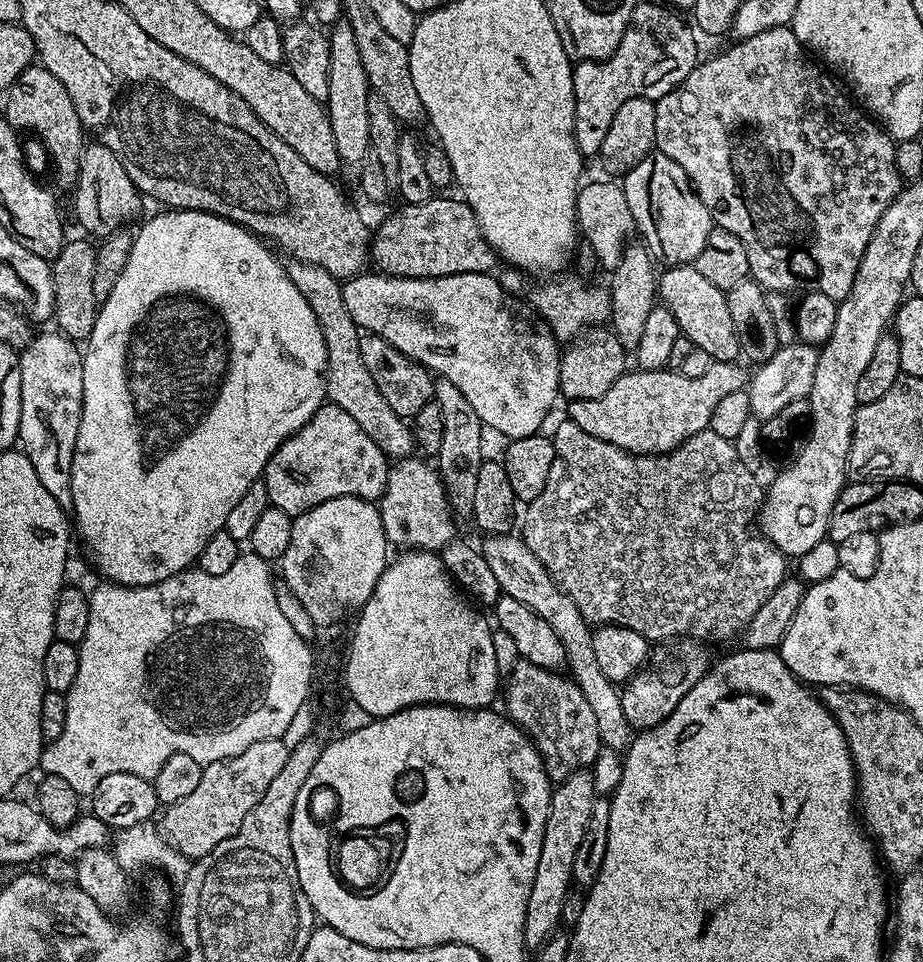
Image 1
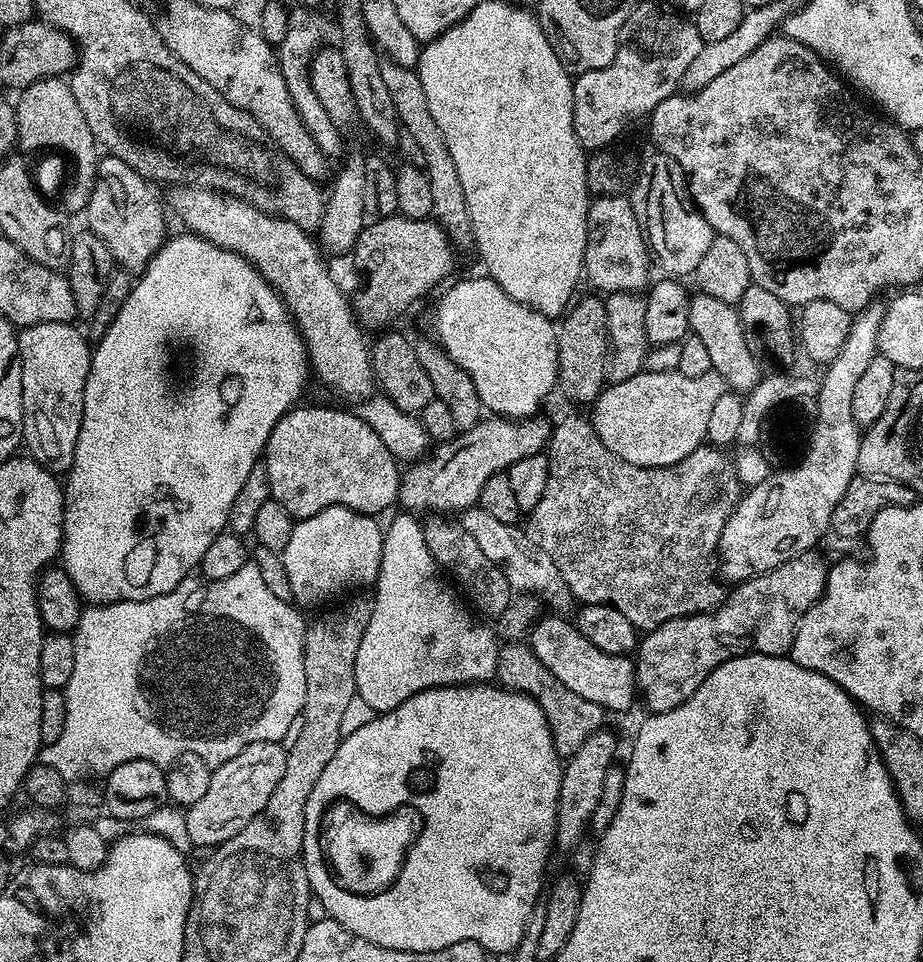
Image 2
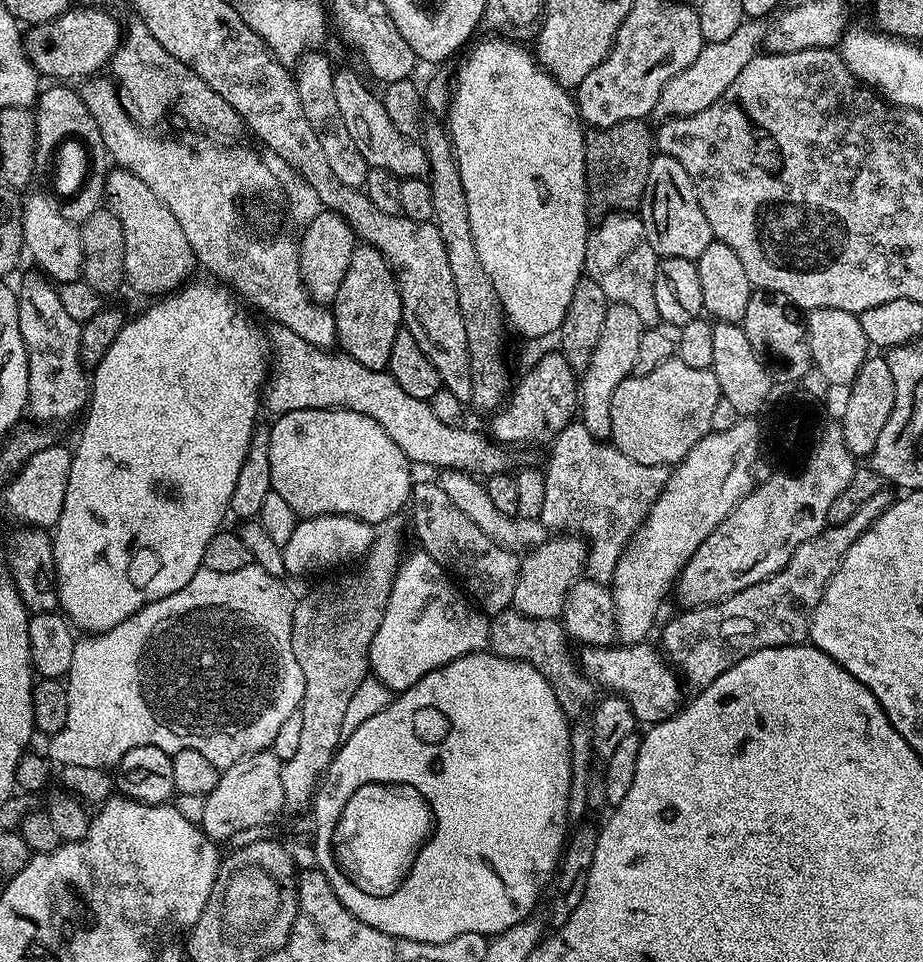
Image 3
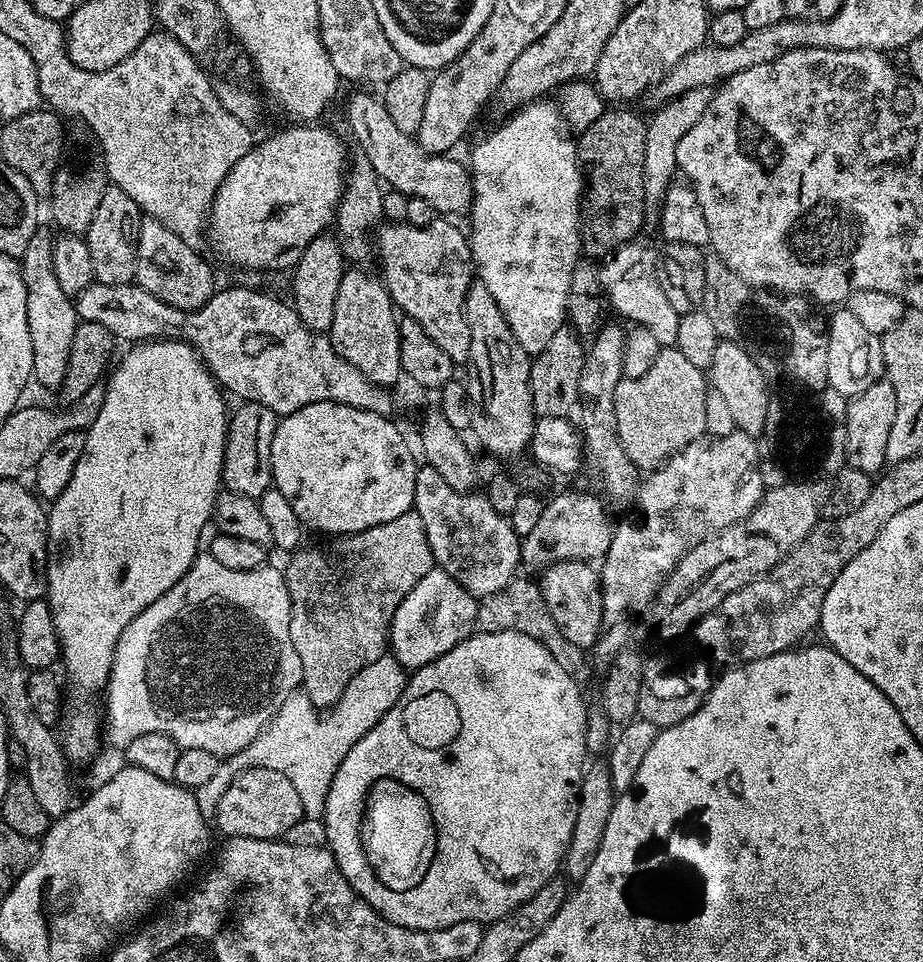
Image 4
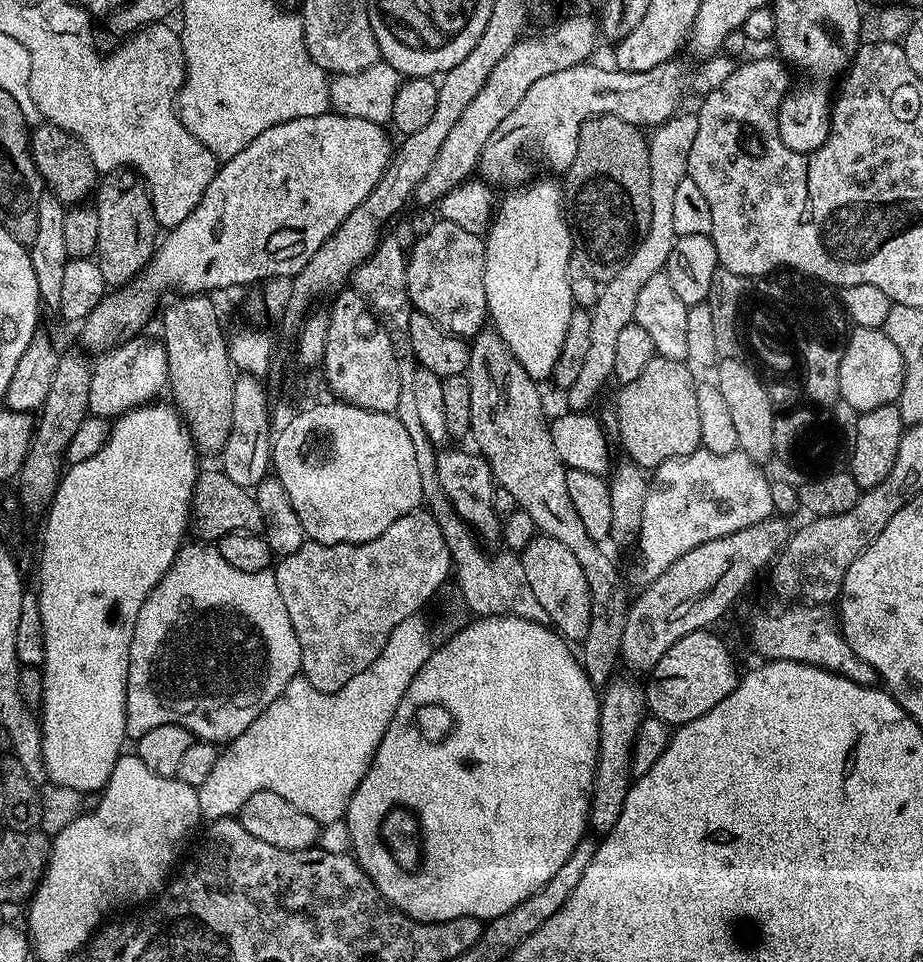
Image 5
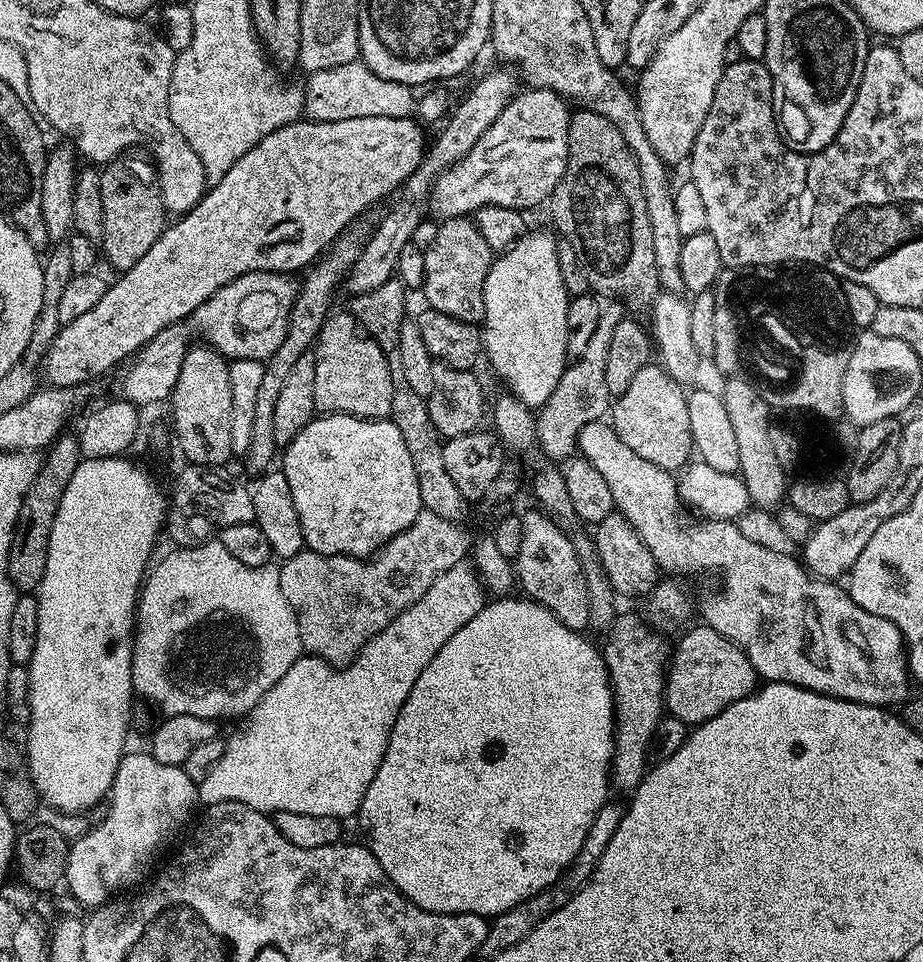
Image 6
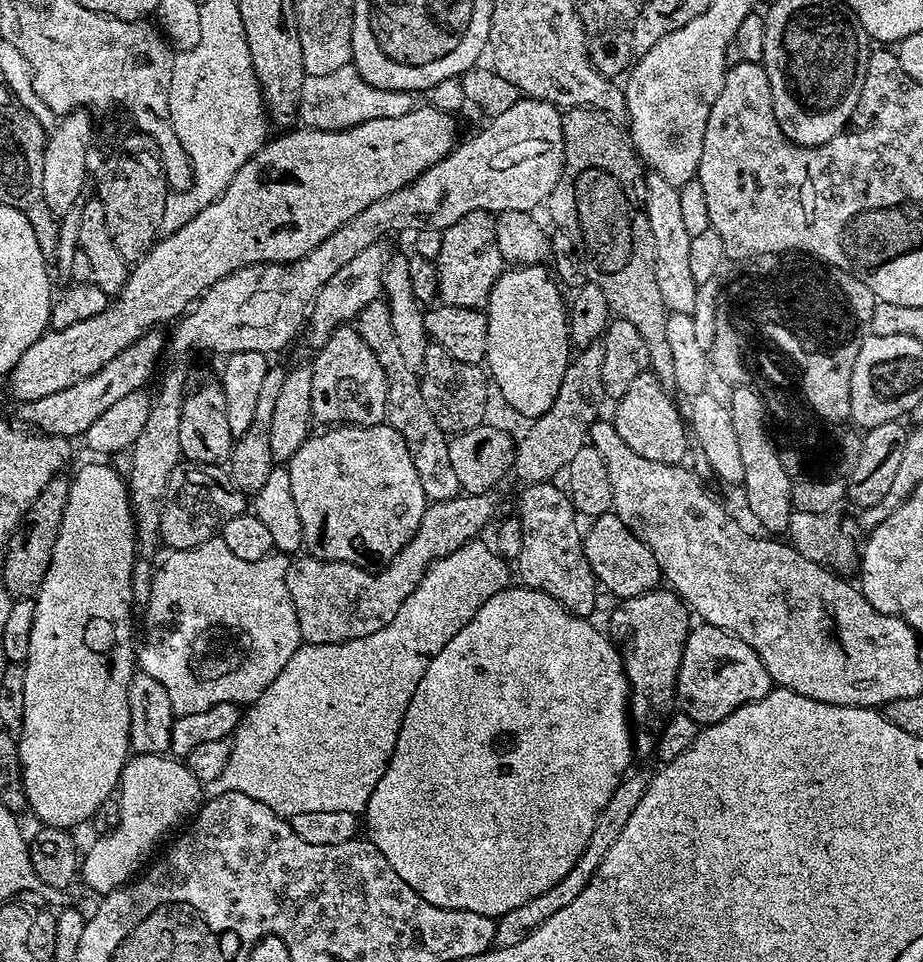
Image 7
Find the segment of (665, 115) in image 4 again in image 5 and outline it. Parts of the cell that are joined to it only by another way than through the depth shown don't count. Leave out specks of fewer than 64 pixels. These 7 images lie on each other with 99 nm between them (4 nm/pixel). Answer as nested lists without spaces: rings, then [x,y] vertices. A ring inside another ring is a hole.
[[[679,112],[666,123],[653,129],[649,137],[650,224],[630,258],[623,264],[622,270],[605,281],[599,298],[590,309],[589,353],[586,354],[585,365],[582,366],[577,381],[564,394],[568,398],[567,407],[571,411],[587,411],[589,405],[597,398],[600,388],[611,379],[616,339],[619,339],[623,327],[634,322],[634,302],[638,300],[638,293],[656,272],[667,267],[670,251],[673,250],[677,238],[674,230],[675,189],[680,182],[687,179],[688,158],[697,132],[697,115]]]

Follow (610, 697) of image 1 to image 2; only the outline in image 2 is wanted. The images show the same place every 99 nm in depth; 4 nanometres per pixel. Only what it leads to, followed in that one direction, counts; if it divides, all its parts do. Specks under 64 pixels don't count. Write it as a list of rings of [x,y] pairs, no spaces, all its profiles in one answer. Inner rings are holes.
[[[479,506],[466,508],[459,513],[458,523],[464,527],[466,534],[470,534],[470,538],[474,538],[474,542],[478,542],[478,547],[486,554],[486,558],[501,568],[502,574],[506,576],[513,590],[539,598],[547,607],[548,604],[552,607],[549,609],[553,613],[568,614],[568,611],[569,613],[573,611],[574,597],[566,586],[558,566],[552,561],[550,554],[546,554],[546,550],[530,542],[528,533],[523,527],[498,522],[498,518],[486,514],[486,510],[482,510]]]

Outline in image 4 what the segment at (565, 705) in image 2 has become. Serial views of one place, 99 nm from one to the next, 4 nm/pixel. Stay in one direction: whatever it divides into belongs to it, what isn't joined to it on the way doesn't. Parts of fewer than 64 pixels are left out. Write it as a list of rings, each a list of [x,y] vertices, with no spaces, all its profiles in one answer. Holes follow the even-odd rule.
[[[522,576],[517,577],[510,581],[503,593],[493,594],[483,599],[478,605],[476,625],[479,631],[486,633],[514,630],[516,633],[529,634],[546,646],[562,670],[572,675],[579,673],[578,670],[584,664],[585,651],[563,637],[562,630],[558,630],[557,622],[546,606],[539,583],[533,579],[530,581]]]

